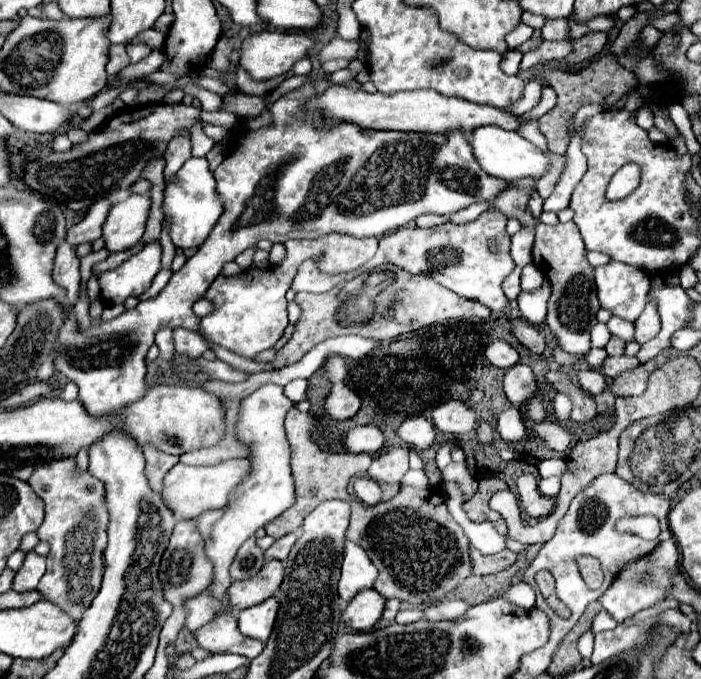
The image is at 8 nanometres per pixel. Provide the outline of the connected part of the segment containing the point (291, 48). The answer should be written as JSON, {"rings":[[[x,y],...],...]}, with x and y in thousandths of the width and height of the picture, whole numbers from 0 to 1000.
{"rings":[[[374,44],[374,47],[362,47],[359,53],[354,53],[345,62],[342,71],[342,85],[340,94],[342,100],[348,100],[362,118],[382,118],[382,115],[394,115],[399,109],[408,109],[417,103],[419,91],[434,85],[439,80],[439,74],[445,71],[445,56],[437,47],[422,47],[422,50],[411,50],[411,47],[397,47],[397,44]]]}

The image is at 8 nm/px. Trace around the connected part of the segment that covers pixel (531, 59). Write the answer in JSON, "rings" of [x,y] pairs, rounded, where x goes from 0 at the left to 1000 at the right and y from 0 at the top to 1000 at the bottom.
{"rings":[[[796,59],[796,62],[773,62],[773,68],[762,77],[750,77],[745,91],[742,91],[742,103],[753,103],[765,94],[773,91],[799,91],[805,88],[813,77],[819,74],[819,62],[816,59]]]}

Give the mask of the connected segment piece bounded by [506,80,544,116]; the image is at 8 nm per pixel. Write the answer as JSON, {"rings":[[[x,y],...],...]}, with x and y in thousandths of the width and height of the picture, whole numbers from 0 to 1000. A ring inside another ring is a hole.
{"rings":[[[756,118],[745,135],[745,144],[739,144],[739,150],[730,150],[722,165],[733,168],[733,171],[742,171],[748,165],[753,165],[756,159],[762,159],[767,150],[770,150],[770,135],[773,135],[776,124],[770,118]]]}

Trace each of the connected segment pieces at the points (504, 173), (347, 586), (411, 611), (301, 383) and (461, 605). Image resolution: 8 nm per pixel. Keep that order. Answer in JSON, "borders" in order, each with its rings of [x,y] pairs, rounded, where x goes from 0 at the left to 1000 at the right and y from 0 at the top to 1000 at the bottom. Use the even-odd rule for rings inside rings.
{"borders":[[[[685,186],[673,194],[665,194],[665,203],[676,221],[676,233],[682,233],[682,239],[688,242],[688,250],[693,250],[693,256],[705,262],[716,262],[722,268],[748,259],[770,262],[782,250],[779,227],[773,227],[762,212],[756,212],[733,191],[719,191],[710,186]]],[[[494,795],[488,848],[482,854],[482,878],[491,887],[496,887],[511,869],[531,866],[536,848],[539,848],[539,839],[528,828],[522,810],[516,810],[516,804]]],[[[579,895],[579,898],[571,898],[565,904],[565,916],[571,919],[585,919],[585,916],[593,916],[602,910],[602,901],[596,895]]],[[[419,560],[419,563],[408,566],[408,583],[414,589],[428,592],[428,589],[434,589],[434,580],[437,580],[437,560]]],[[[631,884],[625,890],[605,895],[602,901],[605,901],[608,913],[648,913],[656,904],[662,904],[665,895],[668,895],[668,890],[659,884]]]]}

